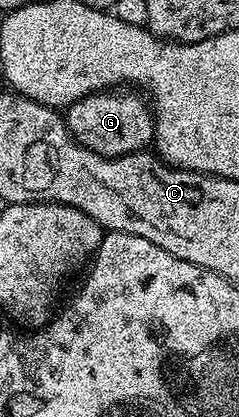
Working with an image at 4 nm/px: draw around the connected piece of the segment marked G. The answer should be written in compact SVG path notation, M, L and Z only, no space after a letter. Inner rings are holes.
M137 90L88 92L63 112L67 130L87 150L100 156L144 152L153 142L153 109Z

